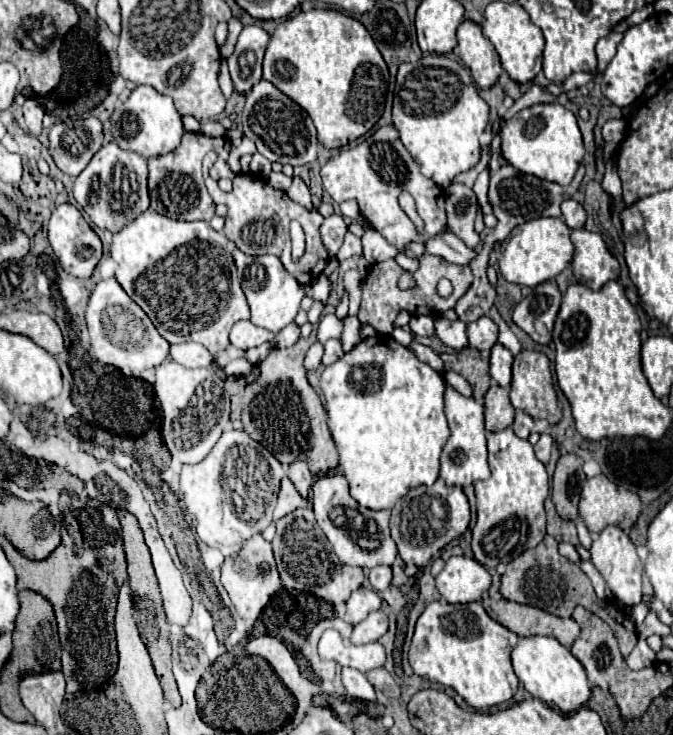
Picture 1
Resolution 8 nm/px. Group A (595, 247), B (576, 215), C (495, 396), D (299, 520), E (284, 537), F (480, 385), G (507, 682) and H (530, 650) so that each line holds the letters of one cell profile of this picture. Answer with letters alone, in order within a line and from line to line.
A
B
C
D E
F
G
H

